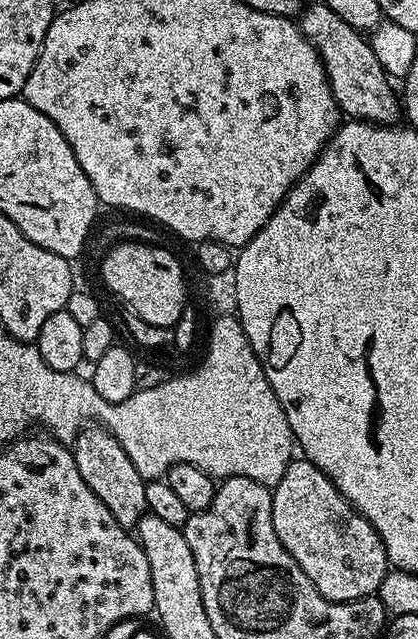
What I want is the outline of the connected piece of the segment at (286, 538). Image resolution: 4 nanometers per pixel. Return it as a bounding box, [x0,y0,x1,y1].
[272,460,391,602]

